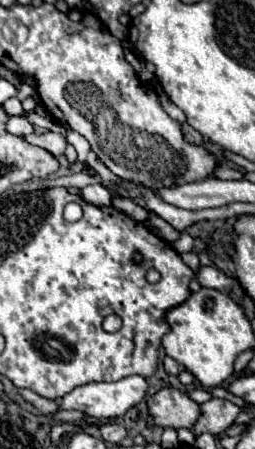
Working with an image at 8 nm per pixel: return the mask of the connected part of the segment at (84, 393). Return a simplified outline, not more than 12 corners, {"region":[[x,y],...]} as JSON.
{"region":[[143,376],[89,382],[57,400],[99,420],[123,416],[147,394]]}

